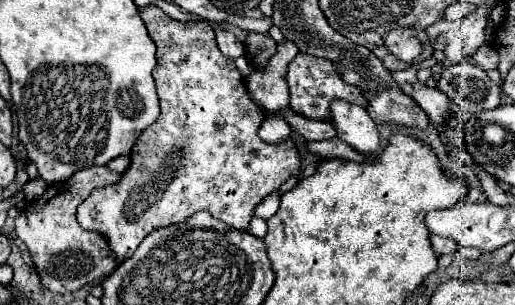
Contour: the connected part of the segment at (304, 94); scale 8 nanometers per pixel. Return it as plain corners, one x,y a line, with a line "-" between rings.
299,52
287,66
287,76
289,84
289,108
297,112
299,116
305,116
309,120
319,120
319,122
331,122
331,102
333,100
347,100
351,104
361,104
369,106
369,100
363,96
363,92
351,84
347,84
339,72
335,70
333,62
325,58
311,56
307,52

